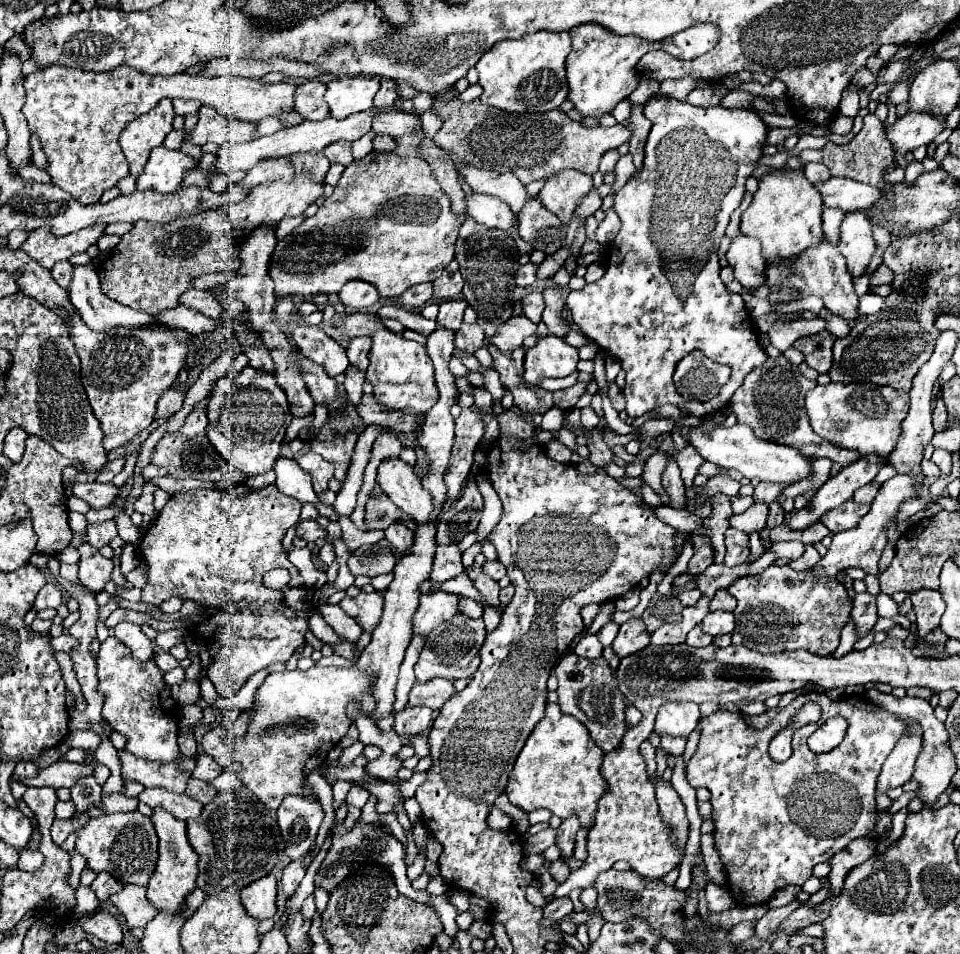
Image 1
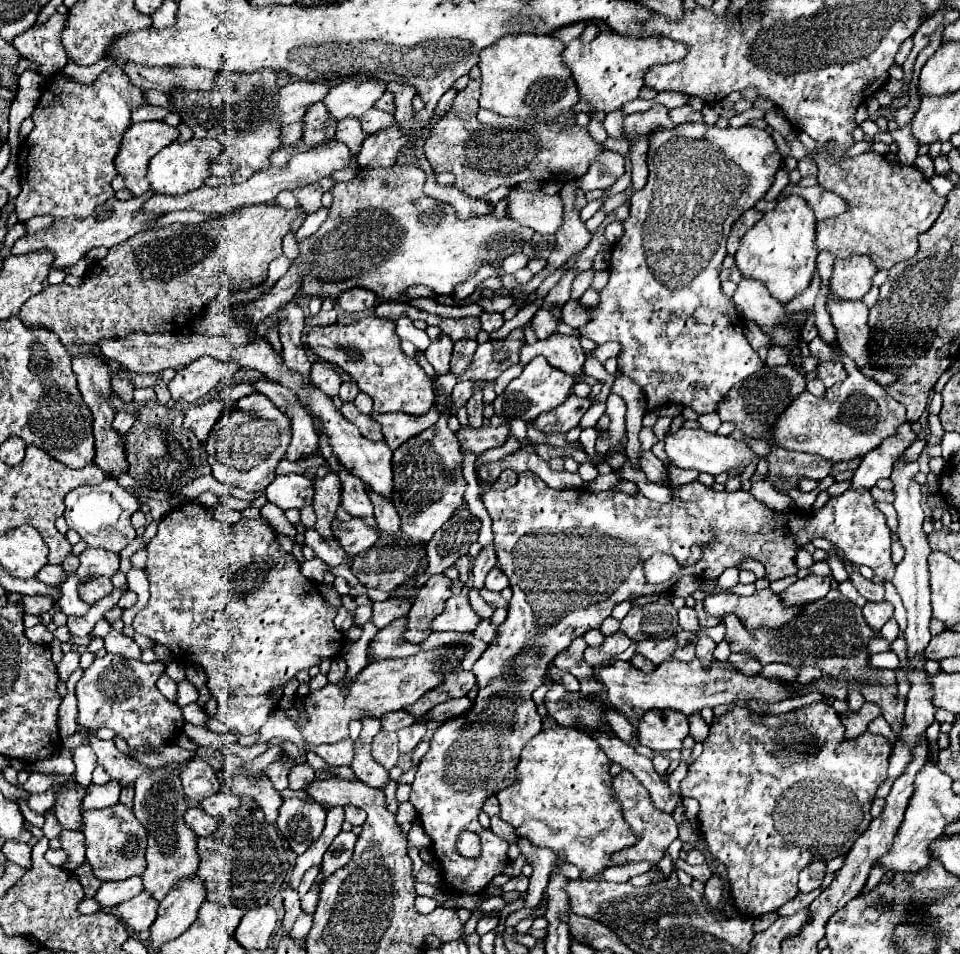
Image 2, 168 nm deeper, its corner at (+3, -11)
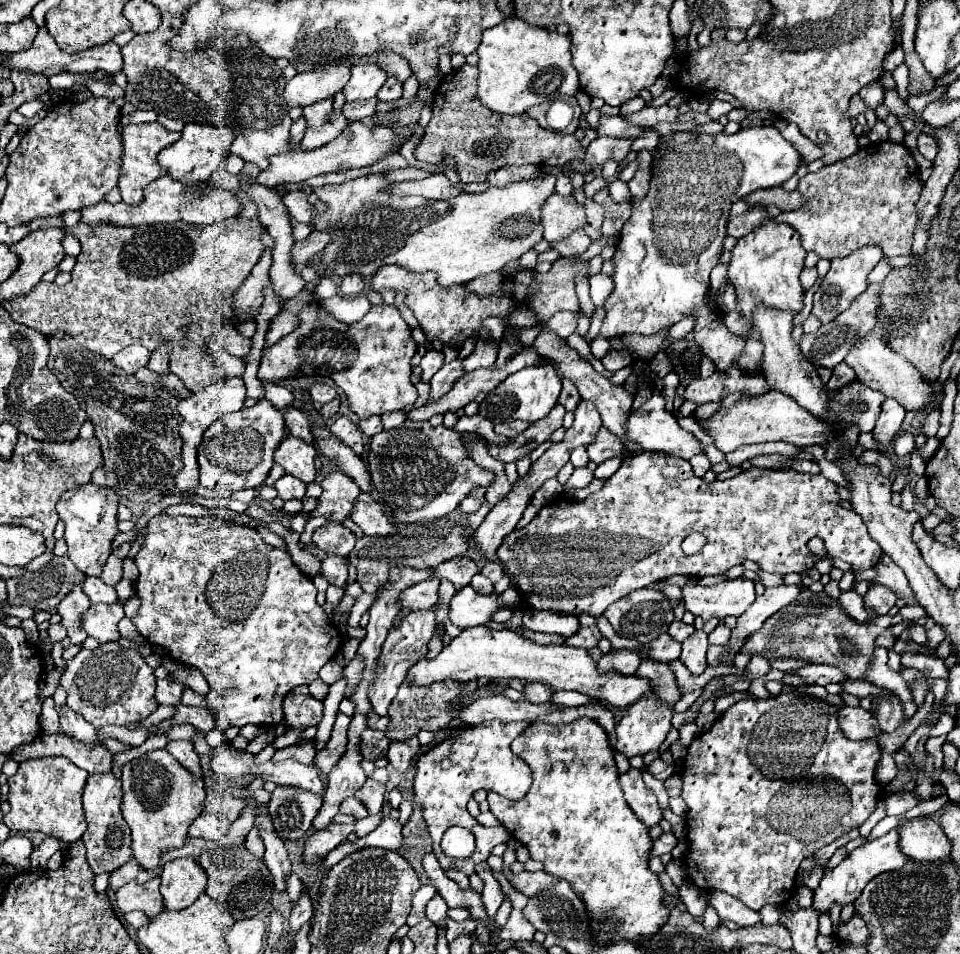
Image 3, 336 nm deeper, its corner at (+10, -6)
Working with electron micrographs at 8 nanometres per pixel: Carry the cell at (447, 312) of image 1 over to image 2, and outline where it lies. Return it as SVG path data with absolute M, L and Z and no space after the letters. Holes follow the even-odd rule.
M441 334L441 338L435 340L435 342L431 342L431 346L425 350L425 358L433 366L433 370L435 370L437 376L449 374L451 348L453 348L453 340L449 340L445 334Z

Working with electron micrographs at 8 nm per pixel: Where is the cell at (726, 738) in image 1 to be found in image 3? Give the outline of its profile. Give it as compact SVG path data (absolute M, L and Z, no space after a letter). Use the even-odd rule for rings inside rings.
M782 691L778 697L770 697L770 699L746 699L746 701L738 701L734 703L722 717L718 717L712 725L710 731L700 733L692 745L688 747L688 755L684 759L680 777L682 777L682 799L688 805L688 815L686 815L686 823L688 823L688 841L690 841L690 851L684 857L684 865L688 869L688 877L700 887L700 889L720 889L730 893L732 897L740 899L744 905L748 905L754 911L760 911L762 905L766 903L774 903L774 905L784 905L792 893L794 893L794 885L796 885L796 869L800 865L800 861L804 857L812 857L816 851L820 851L822 847L830 845L832 841L836 841L838 837L842 837L844 833L848 833L854 827L860 827L870 813L874 811L874 803L878 799L878 795L882 793L880 785L874 781L874 771L876 765L880 761L880 745L876 743L876 739L864 739L864 741L850 741L842 735L838 721L836 721L836 707L828 705L826 701L812 697L812 695L804 695L804 693L796 693L796 691Z

